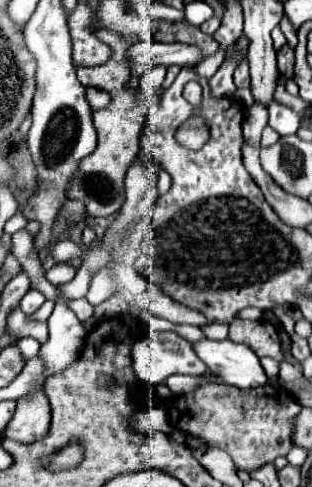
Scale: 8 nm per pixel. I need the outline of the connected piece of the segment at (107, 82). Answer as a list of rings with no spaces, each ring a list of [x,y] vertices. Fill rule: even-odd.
[[[100,26],[94,30],[94,34],[112,48],[112,58],[102,66],[76,68],[78,80],[84,86],[94,86],[94,88],[106,90],[112,96],[112,102],[110,102],[108,108],[94,112],[94,126],[96,126],[96,132],[98,132],[98,146],[90,156],[86,156],[80,162],[80,168],[78,168],[76,176],[70,182],[68,198],[82,200],[86,204],[86,210],[88,210],[90,216],[112,216],[124,204],[124,176],[126,176],[130,164],[140,154],[140,132],[144,130],[144,120],[146,120],[148,108],[150,108],[152,102],[159,102],[162,92],[178,76],[180,66],[168,68],[168,76],[166,76],[162,88],[156,90],[150,98],[140,101],[138,91],[128,86],[128,82],[130,82],[128,48],[132,44],[136,44],[138,38],[136,40],[124,40],[124,36],[116,36],[114,32],[108,32],[106,28],[100,28]]]

